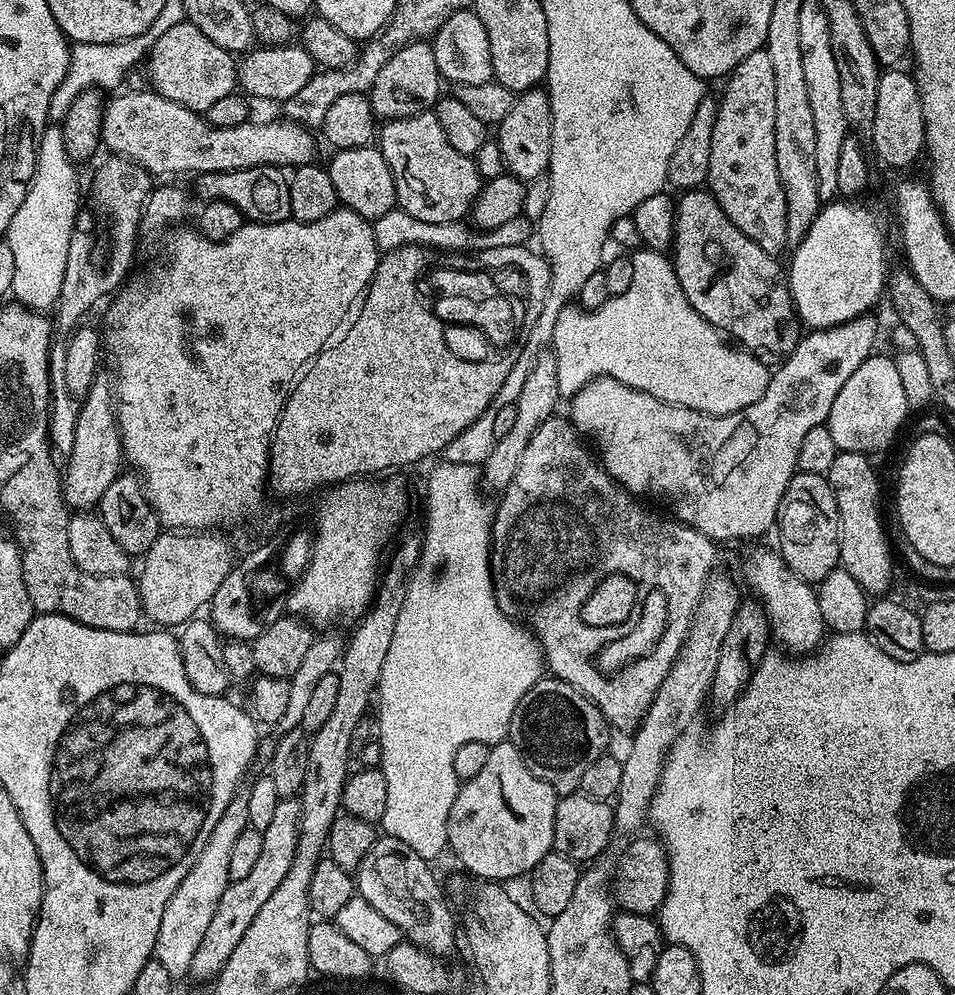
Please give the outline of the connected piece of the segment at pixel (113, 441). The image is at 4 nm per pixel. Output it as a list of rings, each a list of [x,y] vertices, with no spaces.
[[[97,378],[94,386],[80,401],[80,413],[72,428],[72,453],[68,465],[62,468],[64,503],[72,510],[92,510],[99,505],[102,494],[106,494],[110,482],[121,475],[122,449],[120,447],[120,425],[116,422],[116,398],[111,379]]]

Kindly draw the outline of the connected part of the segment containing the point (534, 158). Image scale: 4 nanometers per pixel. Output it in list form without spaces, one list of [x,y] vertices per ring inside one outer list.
[[[540,86],[519,93],[513,100],[516,101],[507,105],[501,122],[495,129],[494,139],[502,150],[507,175],[529,182],[545,175],[548,170],[552,145],[552,111],[547,91]]]

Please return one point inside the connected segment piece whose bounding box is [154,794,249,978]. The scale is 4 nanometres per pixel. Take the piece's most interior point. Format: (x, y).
(187, 916)

